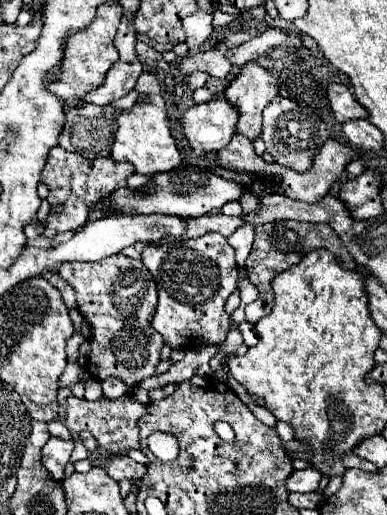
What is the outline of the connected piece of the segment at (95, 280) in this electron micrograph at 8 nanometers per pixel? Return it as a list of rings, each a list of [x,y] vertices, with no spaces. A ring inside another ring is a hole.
[[[115,254],[99,262],[67,262],[57,270],[77,292],[77,308],[85,322],[93,328],[91,334],[91,354],[85,362],[85,368],[89,374],[97,380],[107,380],[107,378],[119,378],[127,386],[139,384],[143,378],[149,378],[155,374],[157,364],[161,362],[161,346],[163,346],[163,336],[151,328],[151,320],[155,316],[157,308],[157,286],[149,274],[149,270],[143,266],[141,260],[133,260],[125,254]]]

